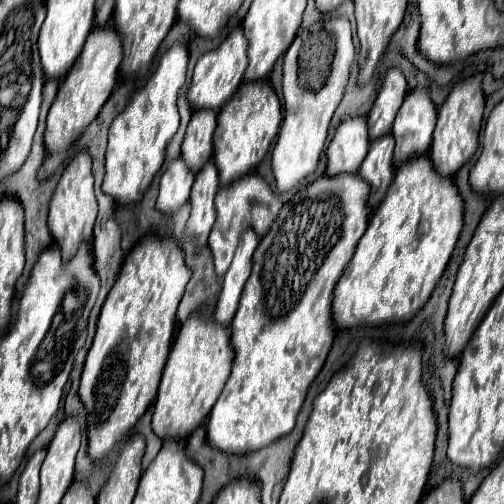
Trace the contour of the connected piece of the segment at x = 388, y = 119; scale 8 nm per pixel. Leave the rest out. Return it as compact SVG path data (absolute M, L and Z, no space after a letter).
M392 67L388 69L382 87L378 91L378 97L368 113L368 135L370 139L378 139L392 129L392 121L404 101L406 95L406 79L400 73L400 69Z

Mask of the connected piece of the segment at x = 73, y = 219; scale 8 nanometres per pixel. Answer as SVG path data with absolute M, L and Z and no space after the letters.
M86 149L78 151L68 167L64 169L54 195L50 199L50 213L48 213L48 225L52 231L52 237L58 241L60 249L62 249L62 259L68 261L78 245L82 241L90 241L92 239L92 227L96 221L96 213L98 213L98 205L96 205L96 197L94 197L94 177L92 177L92 159L88 155Z

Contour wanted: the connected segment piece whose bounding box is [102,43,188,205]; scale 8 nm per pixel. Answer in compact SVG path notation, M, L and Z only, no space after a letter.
M174 43L160 59L144 83L126 103L124 111L116 115L108 131L108 149L106 149L106 177L104 177L104 193L114 197L118 203L136 203L142 199L154 175L160 171L164 163L164 153L168 141L176 135L180 117L176 109L178 91L186 79L188 65L188 47L184 43Z

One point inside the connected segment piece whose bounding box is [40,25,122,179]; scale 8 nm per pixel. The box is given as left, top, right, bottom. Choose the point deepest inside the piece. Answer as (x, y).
(89, 83)

